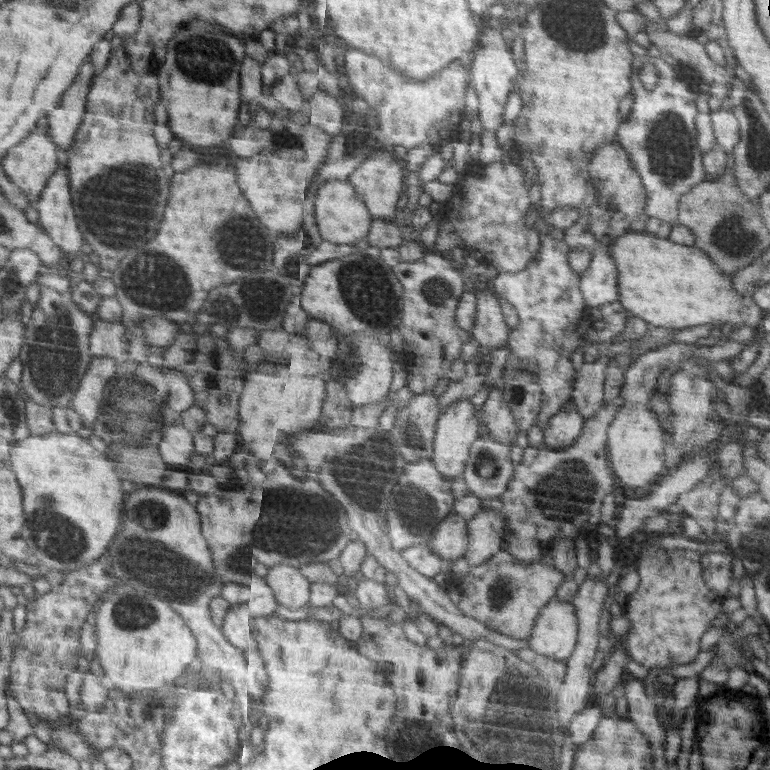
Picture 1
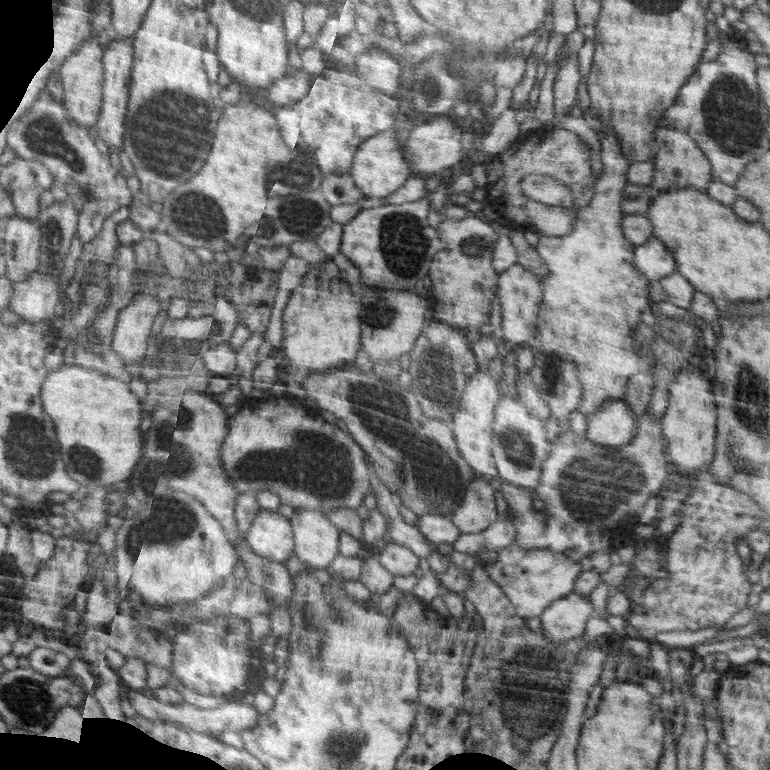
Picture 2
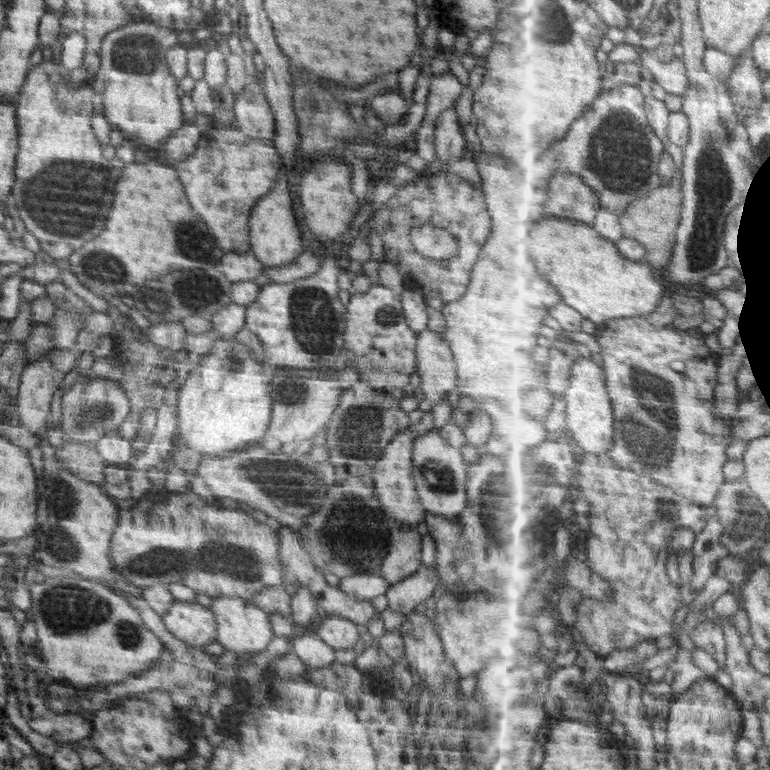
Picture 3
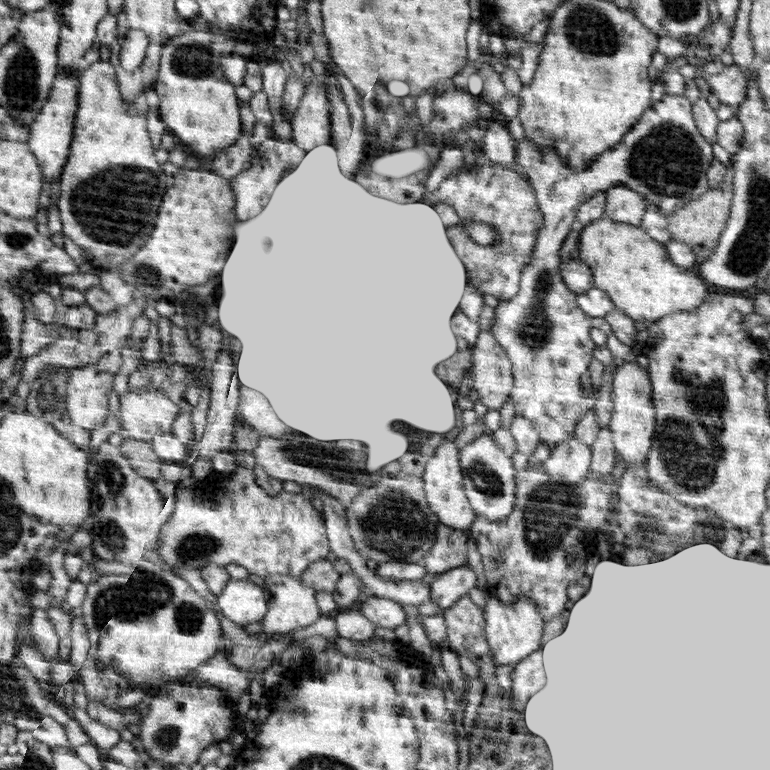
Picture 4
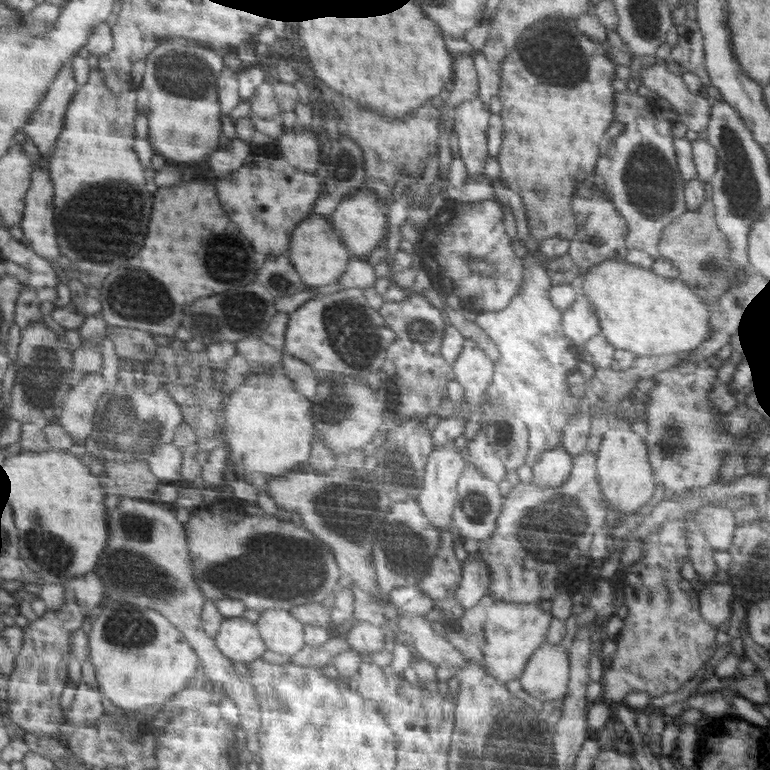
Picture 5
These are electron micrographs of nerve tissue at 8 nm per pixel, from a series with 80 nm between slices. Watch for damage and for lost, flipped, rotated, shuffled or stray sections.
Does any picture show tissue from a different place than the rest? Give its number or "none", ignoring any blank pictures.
none

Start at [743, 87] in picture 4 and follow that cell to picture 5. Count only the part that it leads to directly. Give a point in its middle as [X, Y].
[694, 112]

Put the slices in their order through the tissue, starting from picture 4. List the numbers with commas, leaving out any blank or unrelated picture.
4, 3, 2, 5, 1

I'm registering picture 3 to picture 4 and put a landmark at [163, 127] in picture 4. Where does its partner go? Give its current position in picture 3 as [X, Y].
[108, 124]

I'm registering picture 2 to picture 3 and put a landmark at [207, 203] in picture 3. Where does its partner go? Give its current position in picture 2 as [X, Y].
[310, 134]

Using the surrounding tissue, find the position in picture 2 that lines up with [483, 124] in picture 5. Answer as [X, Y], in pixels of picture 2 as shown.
[576, 55]

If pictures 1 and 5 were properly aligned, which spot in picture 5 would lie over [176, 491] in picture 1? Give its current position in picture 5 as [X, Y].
[168, 505]

